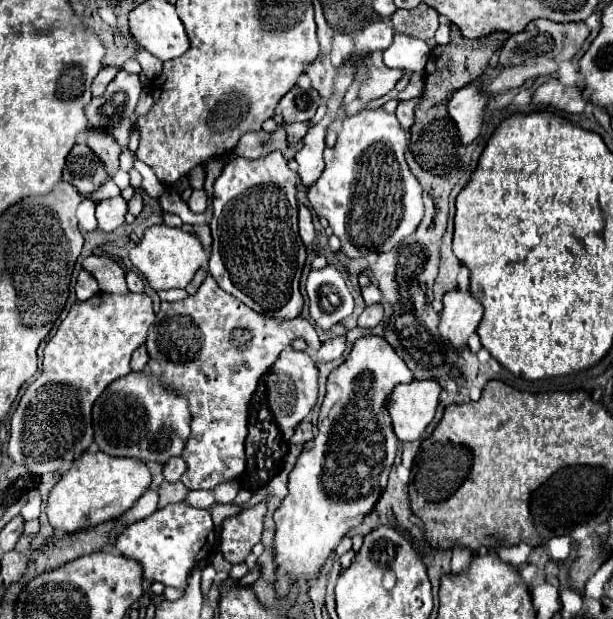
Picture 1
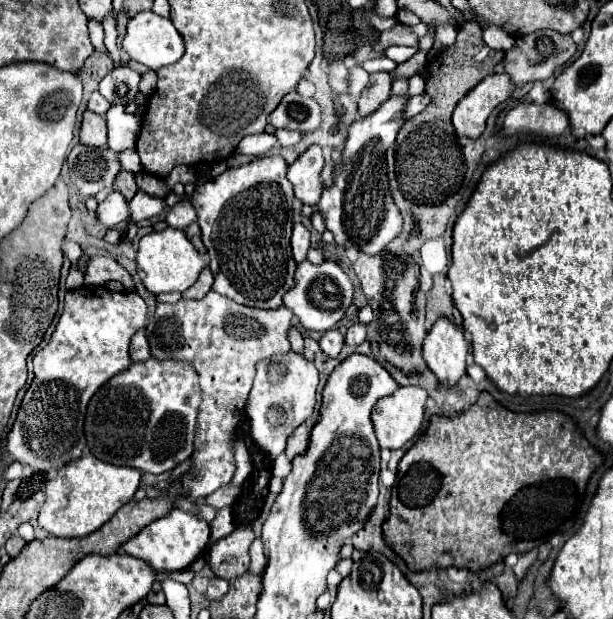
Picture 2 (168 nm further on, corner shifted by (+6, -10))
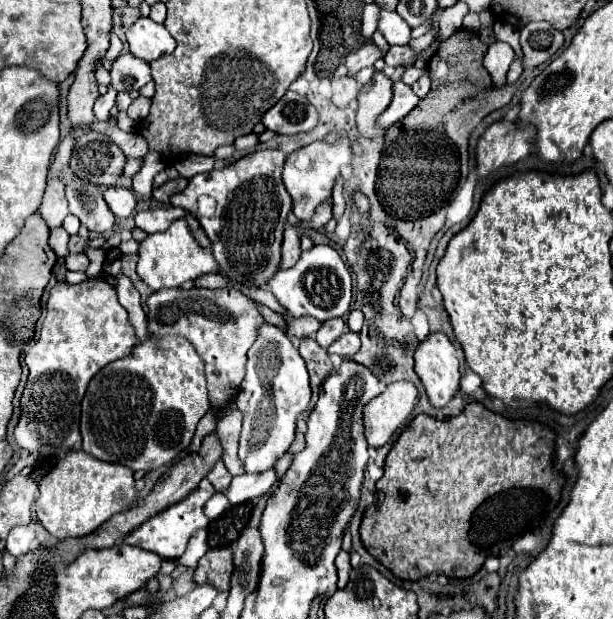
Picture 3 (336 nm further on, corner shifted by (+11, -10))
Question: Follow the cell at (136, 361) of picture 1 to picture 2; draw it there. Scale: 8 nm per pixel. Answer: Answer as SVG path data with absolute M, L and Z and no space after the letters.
M140 328L132 336L132 342L130 342L130 358L132 358L132 362L142 362L148 356L150 356L150 346L148 346L148 340L146 340L146 332Z

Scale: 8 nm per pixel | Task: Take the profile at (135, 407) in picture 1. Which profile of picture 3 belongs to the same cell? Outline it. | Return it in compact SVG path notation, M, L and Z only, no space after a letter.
M181 336L147 338L133 352L117 362L107 364L91 382L83 398L81 436L83 450L103 462L127 466L131 470L157 470L171 464L189 446L199 420L207 414L209 400L205 388L203 360L193 350L191 342Z

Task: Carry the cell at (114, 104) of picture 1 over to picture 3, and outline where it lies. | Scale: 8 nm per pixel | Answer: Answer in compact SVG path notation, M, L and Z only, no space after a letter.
M121 54L111 66L111 88L115 92L133 92L151 80L149 64L131 56Z

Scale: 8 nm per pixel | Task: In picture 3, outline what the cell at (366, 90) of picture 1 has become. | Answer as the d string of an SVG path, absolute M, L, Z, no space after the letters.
M375 72L371 82L357 96L357 102L359 102L357 128L361 136L365 138L381 136L381 130L377 128L375 120L391 102L391 86L393 82L383 72Z

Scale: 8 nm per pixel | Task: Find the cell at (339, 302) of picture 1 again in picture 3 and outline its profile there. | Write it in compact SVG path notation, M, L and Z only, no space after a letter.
M317 244L309 252L303 252L299 262L293 268L279 270L269 280L267 288L293 318L313 316L319 322L325 322L347 314L351 304L351 274L337 250L327 244Z

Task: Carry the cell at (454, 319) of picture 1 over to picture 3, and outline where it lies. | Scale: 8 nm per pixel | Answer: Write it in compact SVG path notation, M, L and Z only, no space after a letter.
M443 332L429 334L415 350L415 372L435 408L445 406L459 388L459 362L455 348Z

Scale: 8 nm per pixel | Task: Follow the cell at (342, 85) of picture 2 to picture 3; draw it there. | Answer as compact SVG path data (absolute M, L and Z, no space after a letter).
M341 76L341 78L333 78L333 104L337 104L339 108L349 106L355 98L357 98L359 86L355 82L355 78L351 76Z

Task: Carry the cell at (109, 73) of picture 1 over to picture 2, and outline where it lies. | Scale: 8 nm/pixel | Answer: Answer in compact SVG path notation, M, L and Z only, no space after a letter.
M92 92L90 100L88 100L88 108L96 114L106 114L106 110L110 108L110 102L100 92Z

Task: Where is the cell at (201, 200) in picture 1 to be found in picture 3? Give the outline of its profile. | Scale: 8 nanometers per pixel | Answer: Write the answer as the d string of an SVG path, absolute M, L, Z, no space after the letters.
M157 208L157 210L139 212L135 216L135 224L137 224L137 228L145 230L147 234L155 234L155 232L167 230L169 224L173 224L175 220L179 220L183 216L185 216L183 208Z

